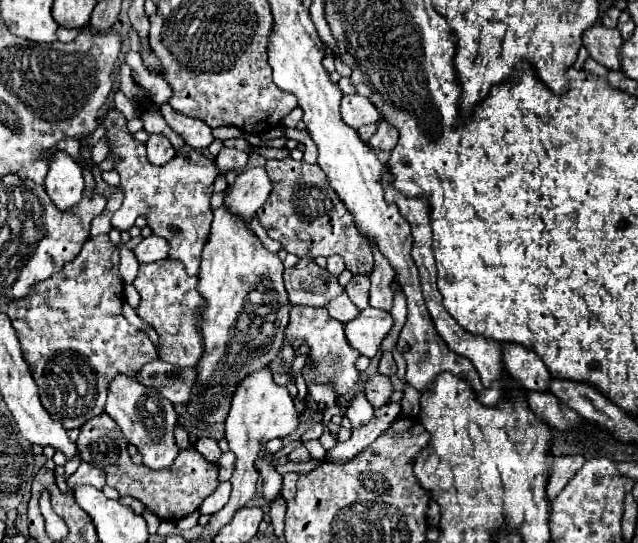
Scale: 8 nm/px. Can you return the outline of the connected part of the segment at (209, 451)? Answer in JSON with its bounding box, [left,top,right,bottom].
[194,439,222,463]

